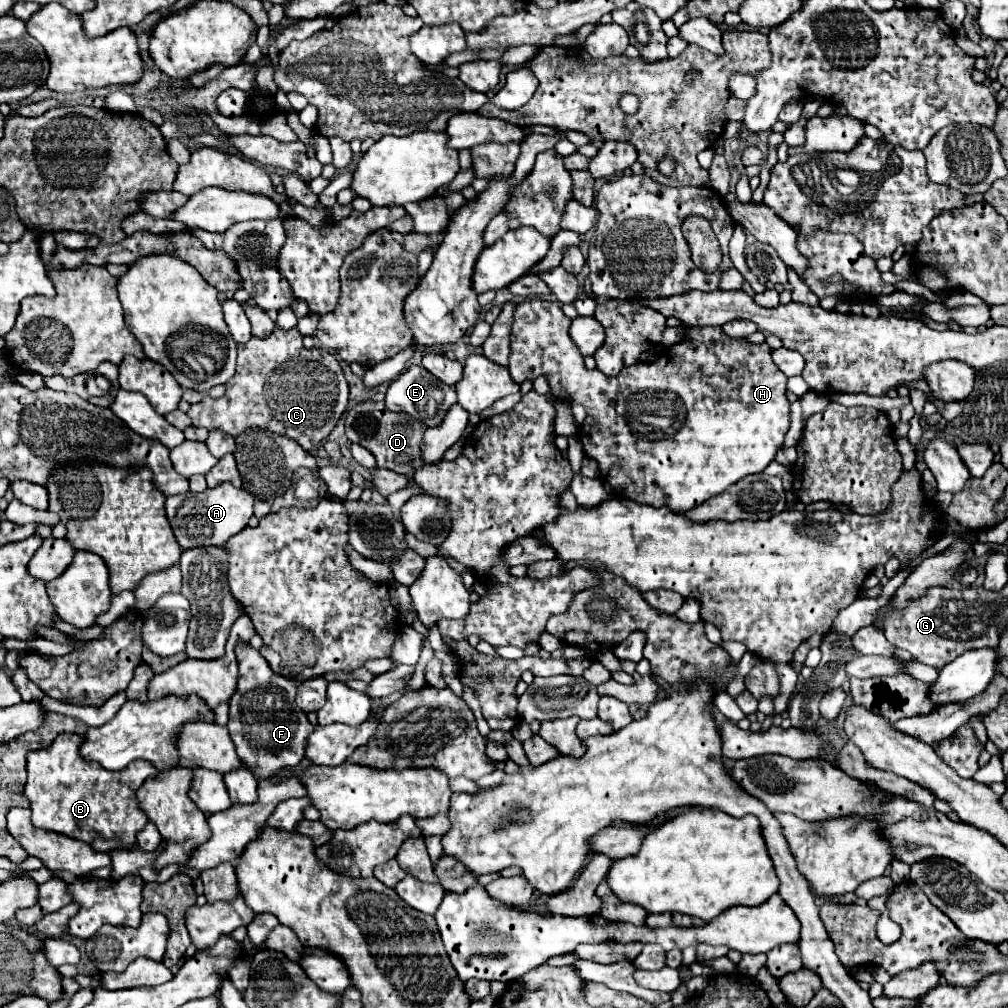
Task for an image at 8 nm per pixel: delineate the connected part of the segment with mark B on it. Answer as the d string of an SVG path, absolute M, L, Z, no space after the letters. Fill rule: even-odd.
M66 733L62 737L56 737L56 741L44 749L30 751L26 755L28 761L28 781L24 785L24 793L30 801L32 809L32 823L40 829L48 829L78 841L84 841L92 845L96 851L110 851L110 849L134 849L136 835L144 829L148 823L146 813L138 807L136 789L146 781L146 777L152 777L156 773L154 765L148 761L132 761L128 769L122 769L118 773L110 773L108 769L102 769L102 765L94 765L92 761L86 761L79 753L84 735Z

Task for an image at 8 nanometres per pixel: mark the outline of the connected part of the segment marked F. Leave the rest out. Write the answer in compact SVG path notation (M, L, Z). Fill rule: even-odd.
M238 645L240 681L238 693L230 699L228 731L236 745L236 753L246 769L258 779L274 775L284 767L294 767L304 757L308 735L316 731L306 713L296 705L298 679L274 673L264 657L250 645Z

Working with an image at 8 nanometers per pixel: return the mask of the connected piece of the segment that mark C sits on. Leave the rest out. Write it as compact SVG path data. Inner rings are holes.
M276 327L264 339L252 337L248 343L238 345L238 369L232 381L226 383L226 393L218 399L206 395L200 403L190 405L188 417L196 427L206 427L208 431L222 429L232 437L252 427L268 429L312 451L336 427L346 405L348 383L338 359L326 349L306 349L296 327L288 331ZM284 367L294 369L296 379Z

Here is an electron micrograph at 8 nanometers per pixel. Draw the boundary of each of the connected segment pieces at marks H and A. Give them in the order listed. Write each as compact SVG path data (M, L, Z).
M536 297L534 301L526 301L526 303L516 305L508 369L510 369L510 375L512 375L512 379L516 383L522 383L526 379L536 379L540 375L546 375L548 383L550 383L550 387L552 387L552 391L554 391L554 395L558 399L568 401L568 403L576 401L576 403L582 403L586 407L586 419L584 419L586 423L582 425L582 429L578 433L578 439L582 441L586 455L590 459L598 461L600 479L616 495L628 497L628 499L636 501L636 503L642 503L642 505L654 505L654 507L666 505L666 507L674 509L676 513L686 513L692 507L696 507L702 501L706 501L708 497L720 495L722 491L726 491L730 485L734 485L742 477L746 477L750 473L764 471L774 461L774 455L782 447L784 435L788 433L788 427L790 427L790 417L788 417L790 403L788 403L788 399L784 395L784 391L786 391L786 375L782 375L780 369L776 369L776 365L774 365L774 361L770 357L770 347L766 343L762 343L762 345L750 345L744 339L726 337L720 327L718 329L686 329L686 337L680 343L676 343L676 347L668 349L666 353L660 353L660 357L654 363L636 363L636 365L624 367L616 377L608 377L608 375L604 375L600 371L586 371L582 355L578 353L578 347L574 345L574 341L568 335L570 323L572 321L564 315L562 307L558 303L554 303L554 301Z
M220 483L198 495L180 493L166 497L166 515L180 547L192 549L206 545L224 545L232 535L240 533L248 525L248 519L252 517L252 505L254 497L248 491L236 489L230 483Z

